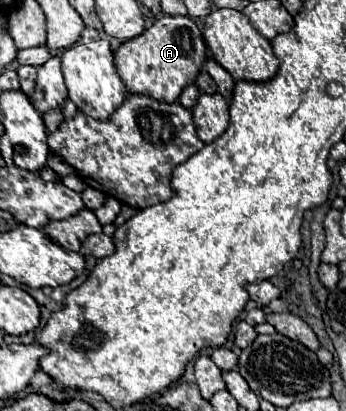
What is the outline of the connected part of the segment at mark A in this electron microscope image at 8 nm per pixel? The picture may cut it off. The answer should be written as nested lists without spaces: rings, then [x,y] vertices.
[[[161,16],[141,36],[123,42],[115,56],[115,66],[131,94],[143,94],[159,102],[177,102],[183,88],[193,84],[203,62],[205,44],[197,24],[187,16]]]

